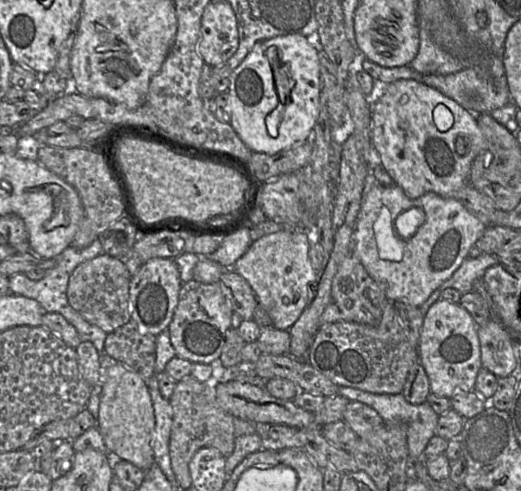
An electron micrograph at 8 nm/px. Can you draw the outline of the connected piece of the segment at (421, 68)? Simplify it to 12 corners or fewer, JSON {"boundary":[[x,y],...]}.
{"boundary":[[419,27],[418,53],[409,66],[448,75],[467,66]]}

